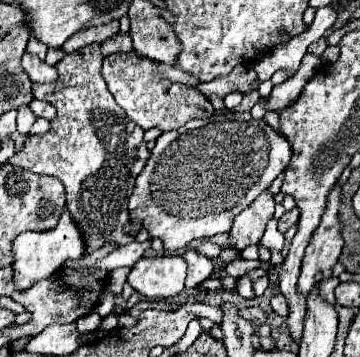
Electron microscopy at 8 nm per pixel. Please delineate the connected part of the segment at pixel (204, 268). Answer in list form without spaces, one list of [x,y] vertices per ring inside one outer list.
[[[187,250],[183,254],[185,262],[187,262],[187,282],[185,288],[195,288],[197,284],[201,284],[205,278],[211,276],[213,272],[213,264],[207,256],[195,252],[195,250]]]

